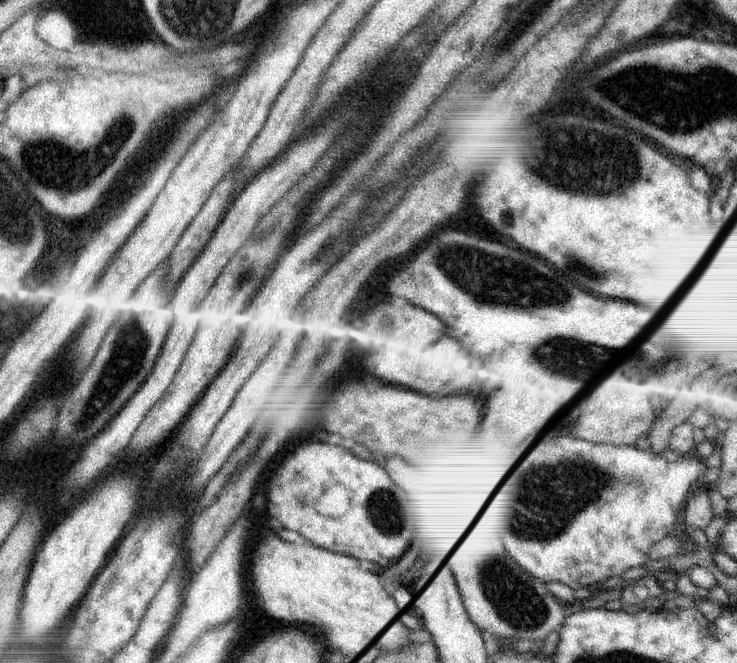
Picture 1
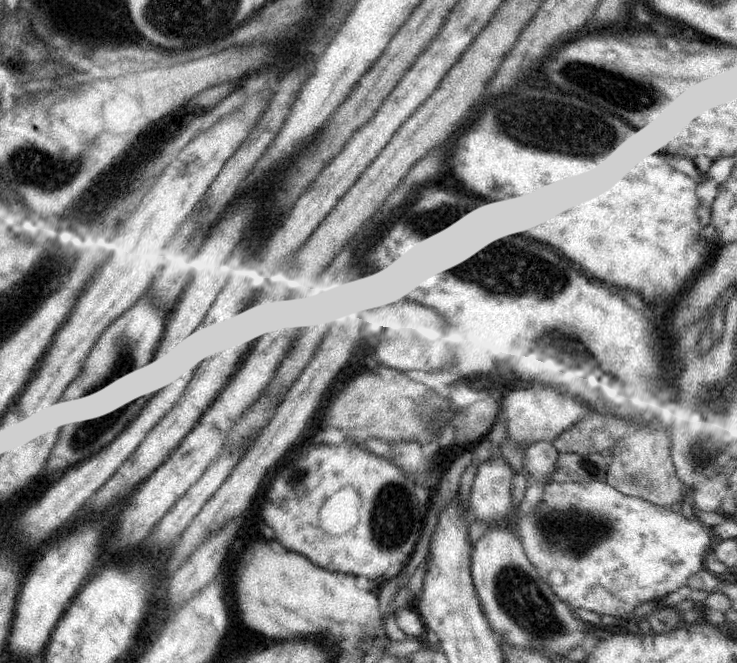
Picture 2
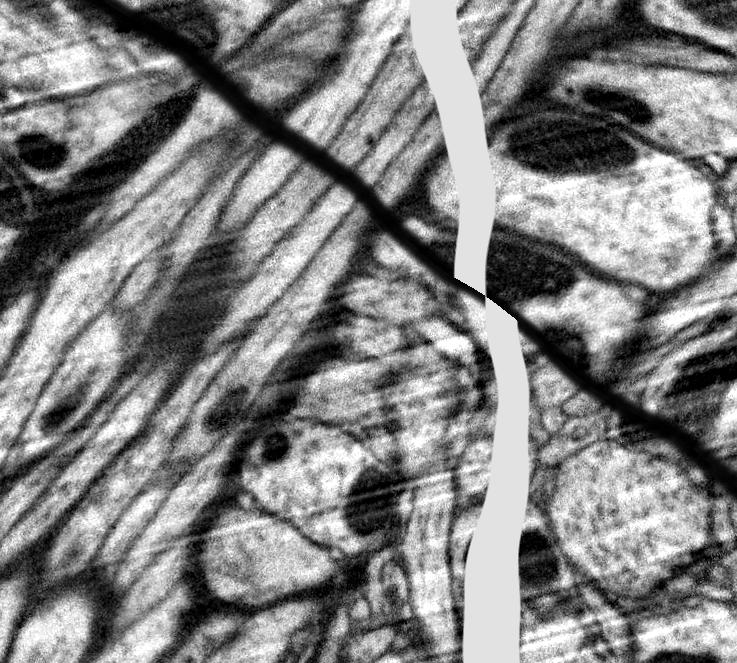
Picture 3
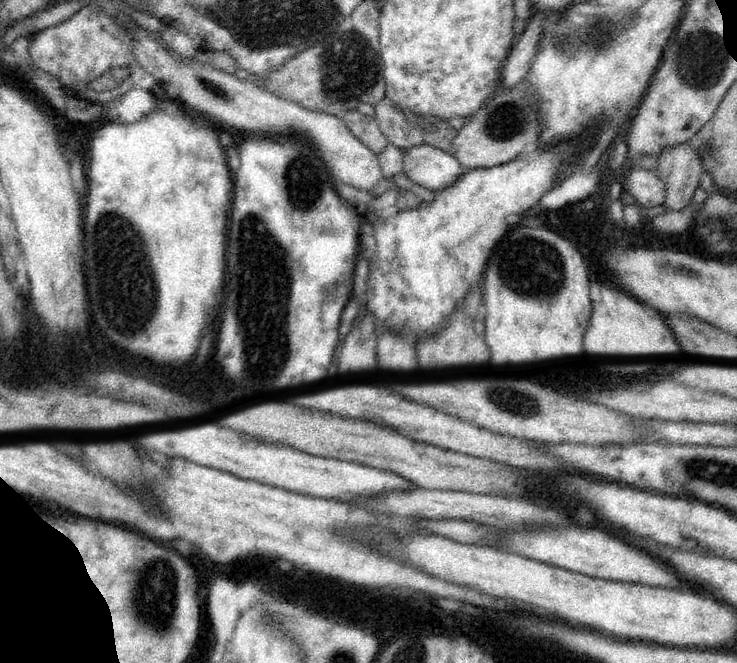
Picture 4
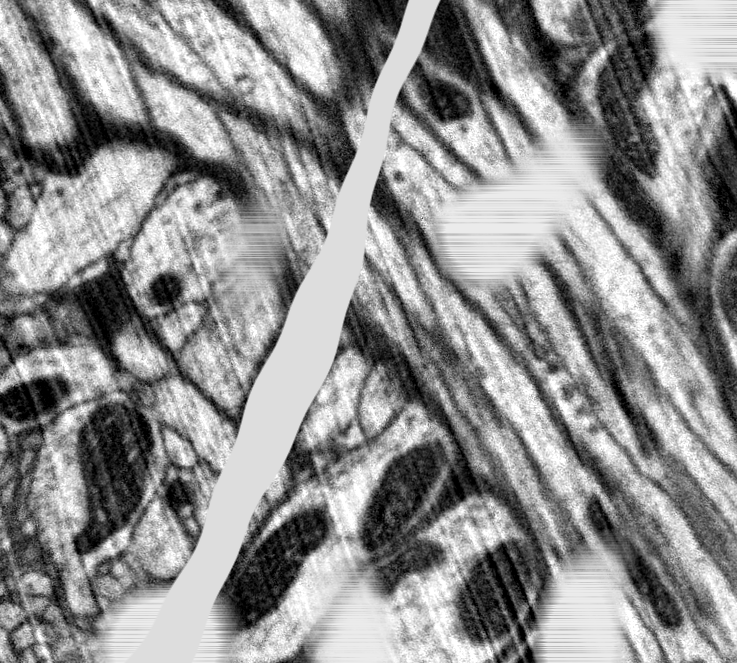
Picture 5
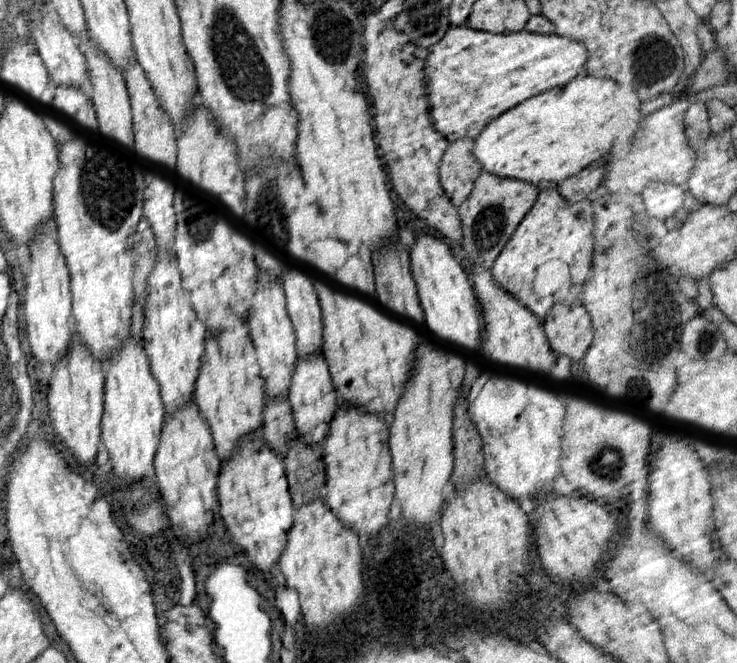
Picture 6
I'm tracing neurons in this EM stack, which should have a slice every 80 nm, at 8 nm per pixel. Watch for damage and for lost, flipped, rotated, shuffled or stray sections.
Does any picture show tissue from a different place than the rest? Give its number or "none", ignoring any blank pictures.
6

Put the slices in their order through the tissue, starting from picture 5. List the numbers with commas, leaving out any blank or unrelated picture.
5, 1, 2, 3, 4

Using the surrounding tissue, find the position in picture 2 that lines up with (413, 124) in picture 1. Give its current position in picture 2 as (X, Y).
(416, 96)

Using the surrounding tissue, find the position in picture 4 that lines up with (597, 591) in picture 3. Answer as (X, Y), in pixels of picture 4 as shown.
(522, 44)

